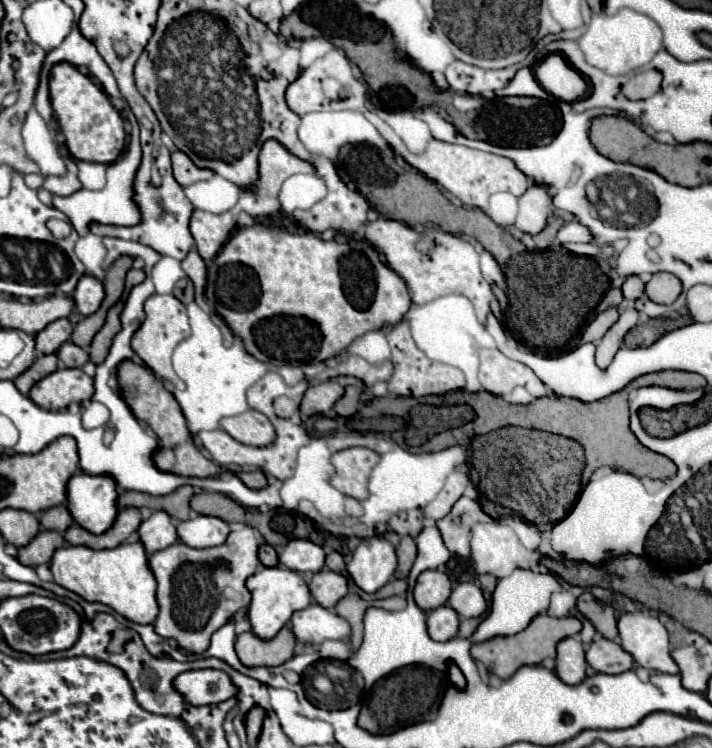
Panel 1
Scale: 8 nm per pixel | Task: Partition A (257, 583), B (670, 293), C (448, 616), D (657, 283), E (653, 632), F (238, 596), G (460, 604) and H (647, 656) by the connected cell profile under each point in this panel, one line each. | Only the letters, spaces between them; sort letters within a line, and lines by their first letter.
A
B D
C
E H
F
G

